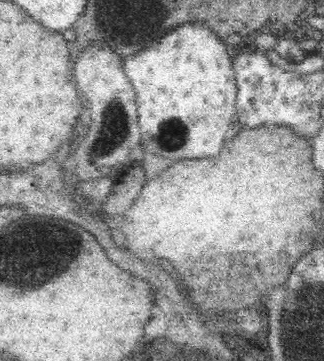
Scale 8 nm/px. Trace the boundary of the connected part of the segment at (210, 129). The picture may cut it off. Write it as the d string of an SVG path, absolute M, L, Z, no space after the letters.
M183 23L161 36L149 49L125 59L125 73L135 89L141 141L147 152L165 159L201 159L215 157L225 137L234 132L232 117L236 108L236 77L224 40L204 23Z

